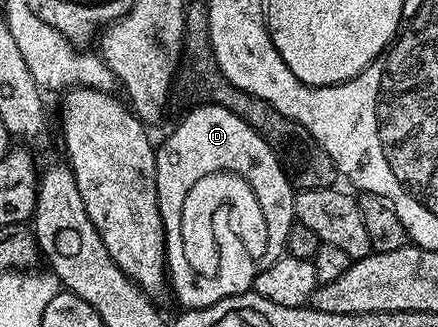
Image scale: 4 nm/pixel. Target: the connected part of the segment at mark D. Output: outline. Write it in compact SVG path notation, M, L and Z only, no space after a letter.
M209 101L201 104L203 107L194 107L178 124L174 127L174 132L167 137L161 144L156 147L154 160L156 161L156 193L158 194L158 204L160 205L160 217L162 218L162 228L166 234L166 265L168 268L168 287L172 292L174 290L174 299L179 303L179 308L195 311L196 309L204 309L208 305L216 305L216 301L224 301L224 297L220 297L220 293L224 291L214 291L218 295L208 295L208 289L202 287L202 283L196 283L194 277L198 281L208 279L204 275L200 275L198 271L192 269L192 265L186 261L184 251L182 251L182 237L180 237L180 215L184 215L186 211L186 201L191 195L199 194L200 187L198 182L207 175L211 180L220 177L220 173L232 173L240 175L242 179L246 179L250 183L248 191L252 193L260 217L262 217L262 225L264 225L264 243L268 243L268 253L266 253L266 264L272 265L277 259L282 258L286 250L286 238L288 237L288 229L296 222L294 218L294 196L295 188L290 185L290 178L284 173L282 162L276 157L276 153L272 153L272 149L264 141L264 137L260 137L260 133L256 133L256 129L252 129L252 125L248 125L244 121L240 121L240 117L236 117L236 113L232 113L228 109L224 109L220 105Z

